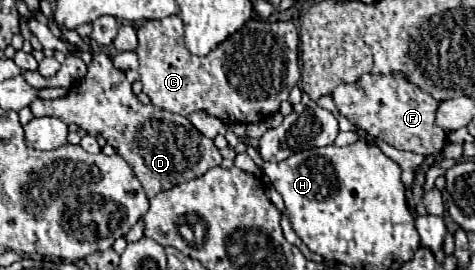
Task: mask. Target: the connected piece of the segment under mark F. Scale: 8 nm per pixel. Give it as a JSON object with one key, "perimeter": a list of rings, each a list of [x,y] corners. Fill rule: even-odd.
{"perimeter":[[[365,74],[361,80],[357,80],[357,84],[337,86],[337,90],[333,92],[333,100],[339,112],[351,120],[351,124],[365,128],[371,136],[385,140],[397,150],[409,150],[429,156],[445,146],[447,134],[435,124],[435,112],[439,102],[431,96],[425,96],[425,92],[409,84],[401,74]]]}

